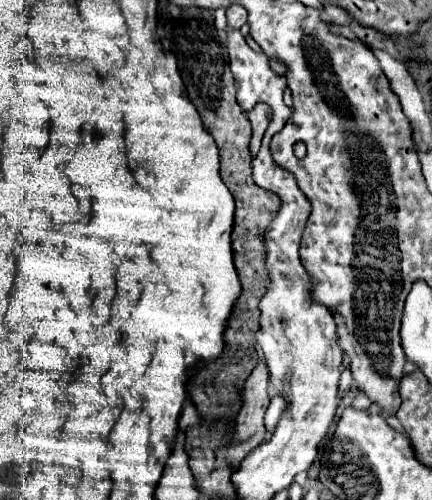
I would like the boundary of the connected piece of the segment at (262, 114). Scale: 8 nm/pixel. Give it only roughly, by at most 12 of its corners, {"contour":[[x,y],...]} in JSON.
{"contour":[[260,103],[248,111],[252,123],[250,155],[260,149],[272,111]]}

